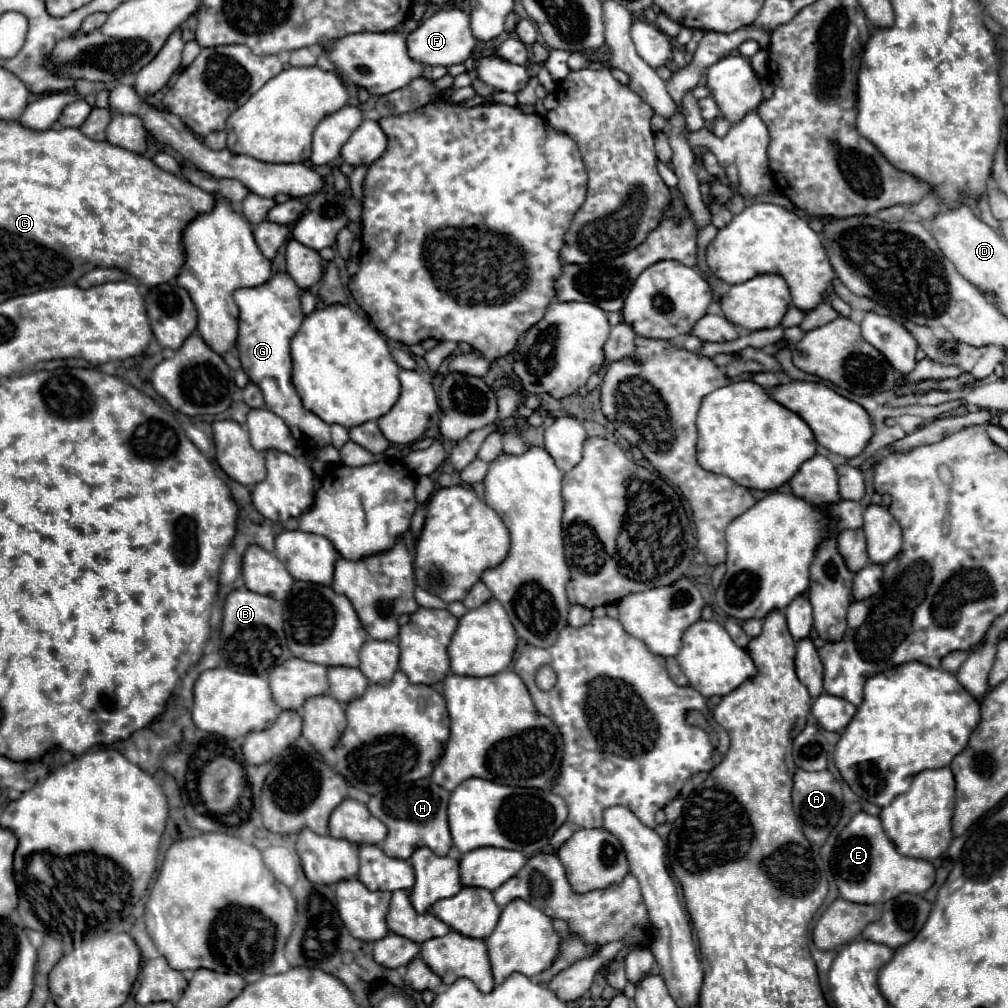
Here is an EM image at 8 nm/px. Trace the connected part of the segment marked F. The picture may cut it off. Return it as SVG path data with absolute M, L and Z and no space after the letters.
M449 7L449 9L443 9L435 15L431 15L413 33L407 35L409 57L415 59L417 63L423 63L429 67L435 67L435 65L451 67L451 65L463 63L471 55L473 47L475 47L475 37L469 27L469 15L455 7Z

